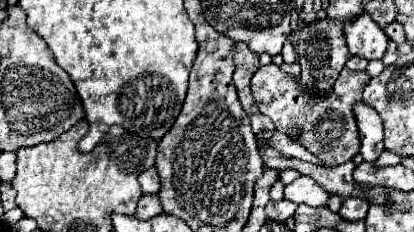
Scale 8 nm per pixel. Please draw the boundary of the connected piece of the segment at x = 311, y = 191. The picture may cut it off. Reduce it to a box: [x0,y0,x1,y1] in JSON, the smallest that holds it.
[284,176,330,206]

